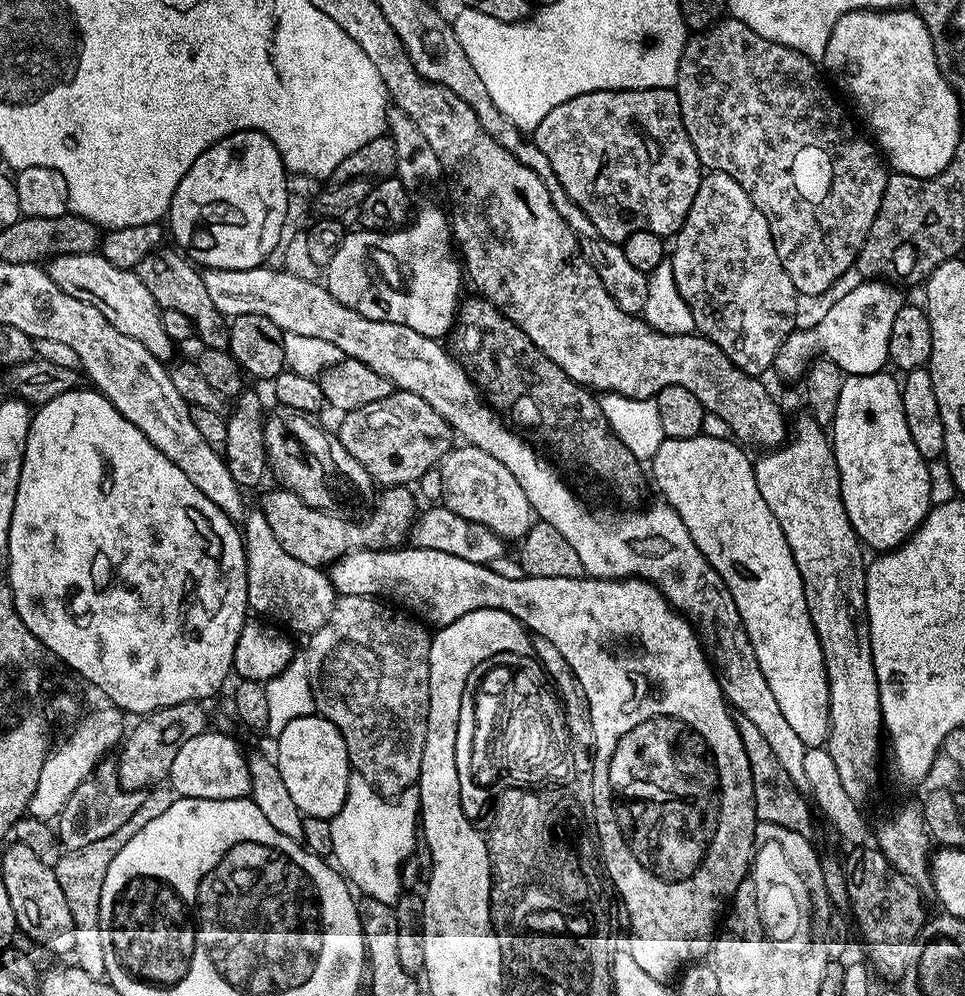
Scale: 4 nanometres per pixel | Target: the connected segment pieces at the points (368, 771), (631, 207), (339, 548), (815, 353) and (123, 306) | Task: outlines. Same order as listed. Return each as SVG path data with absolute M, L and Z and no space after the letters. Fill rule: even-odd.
M340 596L332 607L328 623L320 631L311 633L307 640L308 677L315 711L338 726L346 742L351 771L366 778L382 796L396 798L409 791L420 778L422 746L426 746L426 718L430 714L432 636L429 629L379 598Z
M598 90L597 92L578 94L578 98L564 100L562 106L554 106L551 108L550 114L546 114L546 118L542 118L542 122L538 122L530 139L533 144L538 146L538 150L542 150L542 154L546 154L546 158L550 158L550 166L554 166L554 174L558 174L558 182L562 182L562 190L566 190L566 194L570 198L574 198L574 202L578 206L582 206L586 218L590 222L594 222L596 232L602 238L612 241L613 244L623 245L624 240L630 238L630 234L634 234L638 230L650 230L650 234L658 234L665 238L675 237L694 202L694 194L698 194L702 175L702 165L698 154L690 152L690 150L686 152L688 162L678 166L680 178L676 180L676 186L666 186L666 190L648 190L648 192L642 190L640 192L638 186L634 186L630 190L628 186L624 186L624 182L610 180L610 176L606 172L606 162L608 162L610 150L608 150L608 142L604 140L604 130L608 130L608 128L602 128L604 126L602 122L604 120L608 122L610 93L612 93L610 90Z
M276 486L273 492L266 493L258 508L263 512L266 522L270 522L270 530L274 538L278 538L286 554L298 558L298 562L306 562L306 566L320 568L353 550L401 547L409 539L412 522L418 515L412 491L408 486L385 487L381 491L384 493L381 496L379 493L365 520L356 520L344 514L323 512L314 506L306 506L306 502L298 498L298 494L288 491L283 486Z
M862 280L860 284L852 287L844 293L834 304L830 305L822 318L810 328L793 329L787 336L786 342L779 347L778 354L775 356L773 371L784 380L799 381L807 366L817 358L826 359L834 362L836 366L844 371L848 376L865 376L883 371L889 363L889 336L894 318L897 317L898 310L904 305L906 300L894 288L882 280Z
M96 252L51 257L47 261L46 271L58 290L66 290L66 294L82 302L90 302L103 314L106 322L114 326L114 330L126 334L126 338L134 338L134 342L142 342L142 346L146 346L154 358L162 362L173 359L174 343L163 326L162 309L154 302L150 290L142 286L135 271L114 266Z

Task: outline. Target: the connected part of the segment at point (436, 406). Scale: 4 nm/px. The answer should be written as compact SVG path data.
M261 266L250 270L203 269L202 275L206 282L206 290L210 293L214 306L226 318L242 314L262 314L270 318L270 322L274 322L274 326L278 326L285 333L318 338L338 346L338 350L342 350L345 358L366 362L370 370L378 370L382 378L390 378L390 382L399 391L418 394L418 398L425 400L434 410L438 410L438 414L442 414L442 418L446 418L446 422L452 425L453 433L459 439L461 436L461 441L472 444L478 450L486 450L486 454L498 458L498 462L502 462L502 466L506 466L506 470L510 470L510 474L518 478L518 486L526 490L526 498L530 498L533 513L550 526L554 526L566 538L566 542L574 546L584 567L584 575L592 577L593 580L627 580L629 578L646 580L668 599L669 604L677 612L694 622L701 644L710 653L710 663L720 681L725 700L739 715L750 718L750 722L754 722L755 728L765 736L770 750L774 750L774 758L778 758L780 765L786 769L786 774L794 778L794 784L801 790L807 789L805 759L809 748L787 724L782 709L778 706L778 701L774 699L770 685L766 682L766 674L762 674L762 666L758 666L758 658L748 637L748 629L744 627L742 618L738 614L738 606L734 606L732 589L726 586L726 582L722 582L718 570L710 566L702 550L698 550L692 532L686 530L683 516L679 516L667 502L652 504L649 508L638 509L637 512L600 513L587 508L572 493L571 486L560 477L559 470L546 457L539 456L519 436L521 435L519 431L509 427L506 420L506 425L504 425L504 420L500 417L503 415L488 403L480 389L477 388L476 381L456 361L451 351L445 345L444 348L440 345L443 343L439 339L418 334L418 330L410 330L410 326L398 326L398 322L378 322L374 318L366 318L366 314L358 314L358 310L350 310L350 306L338 302L338 298L334 298L334 294L330 294L330 290L323 283L315 284L314 281L307 280L304 276L295 276L292 272L279 272L276 268L268 267Z

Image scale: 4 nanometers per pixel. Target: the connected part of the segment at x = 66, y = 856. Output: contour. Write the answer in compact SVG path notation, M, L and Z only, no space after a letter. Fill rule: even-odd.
M157 786L144 792L144 801L130 818L126 818L123 826L118 826L114 834L106 838L98 838L98 842L90 842L90 846L82 846L73 852L65 851L55 864L58 886L62 886L62 894L66 894L66 906L70 906L70 918L74 918L74 953L75 967L86 970L90 978L99 980L106 977L106 957L102 950L102 930L100 929L100 907L102 906L102 882L106 882L106 870L110 870L110 862L118 855L118 850L146 826L146 822L154 822L158 814L166 814L170 806L177 800L177 795L168 786Z

